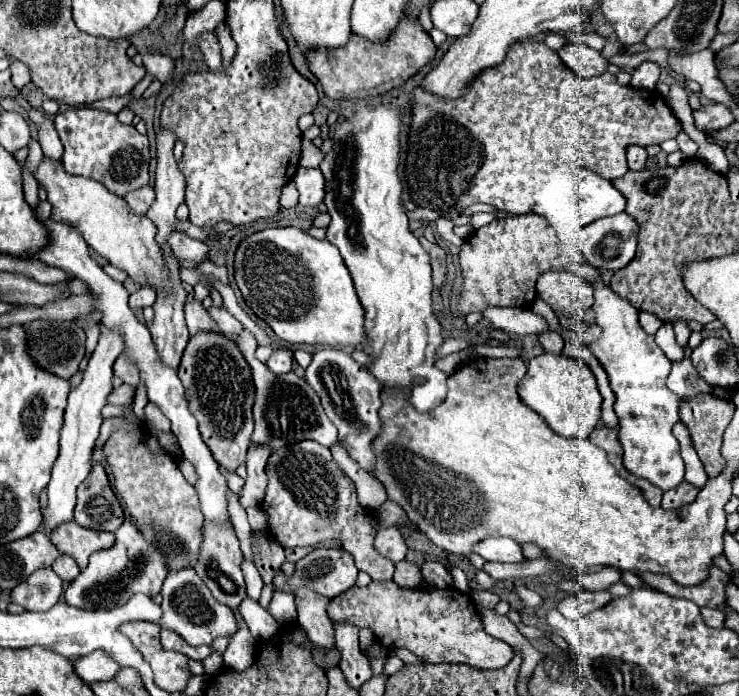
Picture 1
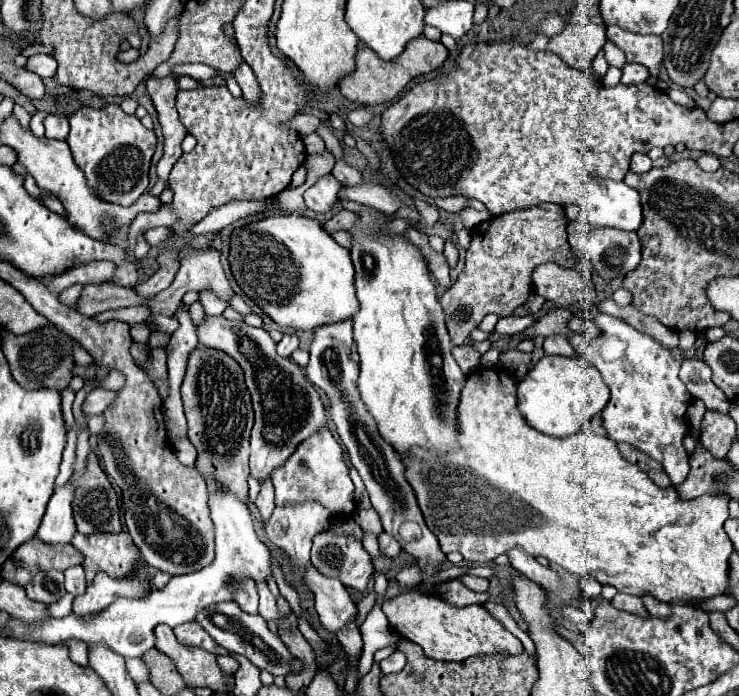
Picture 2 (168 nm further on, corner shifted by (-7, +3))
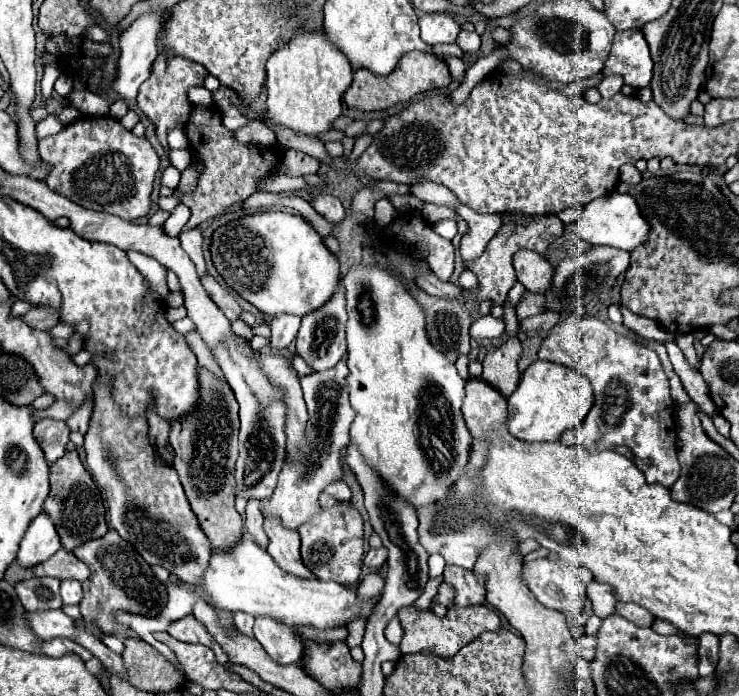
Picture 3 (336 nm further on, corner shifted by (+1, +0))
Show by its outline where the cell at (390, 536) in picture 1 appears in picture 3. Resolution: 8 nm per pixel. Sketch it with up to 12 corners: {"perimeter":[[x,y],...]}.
{"perimeter":[[385,548],[365,554],[367,568],[379,568],[387,560]]}

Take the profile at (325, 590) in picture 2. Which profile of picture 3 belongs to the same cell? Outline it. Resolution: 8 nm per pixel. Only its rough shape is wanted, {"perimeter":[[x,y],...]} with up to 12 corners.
{"perimeter":[[265,516],[267,552],[289,574],[315,578],[301,562],[299,532]]}

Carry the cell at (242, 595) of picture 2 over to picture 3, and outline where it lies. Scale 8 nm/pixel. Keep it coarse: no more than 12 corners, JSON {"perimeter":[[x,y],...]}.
{"perimeter":[[245,612],[235,614],[235,626],[241,634],[253,638],[255,618]]}

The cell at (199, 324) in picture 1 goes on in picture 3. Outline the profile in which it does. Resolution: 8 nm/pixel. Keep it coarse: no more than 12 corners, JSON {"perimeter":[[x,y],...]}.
{"perimeter":[[235,344],[213,350],[239,402],[235,498],[269,498],[285,404]]}

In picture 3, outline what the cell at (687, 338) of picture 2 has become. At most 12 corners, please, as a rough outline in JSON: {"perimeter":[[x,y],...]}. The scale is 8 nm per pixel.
{"perimeter":[[675,342],[669,360],[689,398],[713,418],[717,410],[703,376],[687,364]]}

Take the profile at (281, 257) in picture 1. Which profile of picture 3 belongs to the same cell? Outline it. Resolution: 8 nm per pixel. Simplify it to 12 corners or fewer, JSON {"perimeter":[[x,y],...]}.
{"perimeter":[[301,216],[213,232],[221,278],[267,316],[337,290],[337,256]]}

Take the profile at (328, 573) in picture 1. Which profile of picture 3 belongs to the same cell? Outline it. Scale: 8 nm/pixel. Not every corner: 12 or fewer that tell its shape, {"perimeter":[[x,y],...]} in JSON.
{"perimeter":[[351,502],[301,524],[301,560],[321,580],[355,586],[363,518]]}

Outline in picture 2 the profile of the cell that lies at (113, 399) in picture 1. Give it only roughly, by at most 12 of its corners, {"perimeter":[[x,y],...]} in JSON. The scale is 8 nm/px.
{"perimeter":[[95,387],[83,411],[103,413],[117,397],[117,391]]}

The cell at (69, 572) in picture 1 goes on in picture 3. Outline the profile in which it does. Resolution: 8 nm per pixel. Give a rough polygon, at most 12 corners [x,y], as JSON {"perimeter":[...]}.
{"perimeter":[[77,580],[61,582],[61,598],[79,604],[83,590]]}

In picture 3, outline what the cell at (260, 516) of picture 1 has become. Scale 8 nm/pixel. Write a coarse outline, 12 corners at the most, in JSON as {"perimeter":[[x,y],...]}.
{"perimeter":[[345,360],[301,378],[305,442],[263,510],[287,528],[319,512],[349,446]]}

